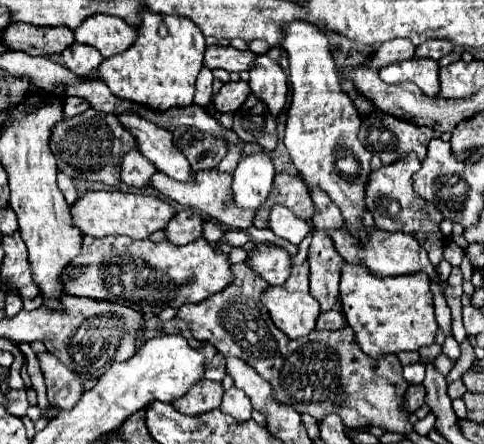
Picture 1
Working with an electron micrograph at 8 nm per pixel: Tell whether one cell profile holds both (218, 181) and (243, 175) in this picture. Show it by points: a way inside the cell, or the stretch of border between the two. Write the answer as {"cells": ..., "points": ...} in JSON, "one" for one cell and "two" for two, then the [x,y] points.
{"cells":"two","points":[[231,173],[233,178],[232,192],[237,207],[241,207],[241,209],[246,210],[256,210]]}

